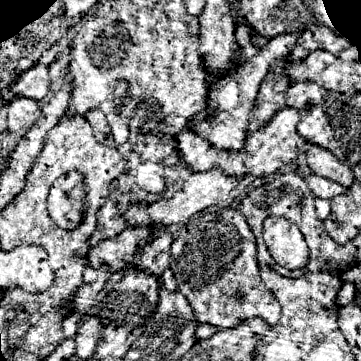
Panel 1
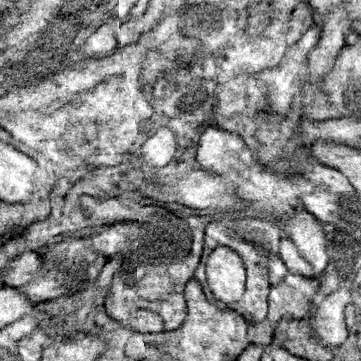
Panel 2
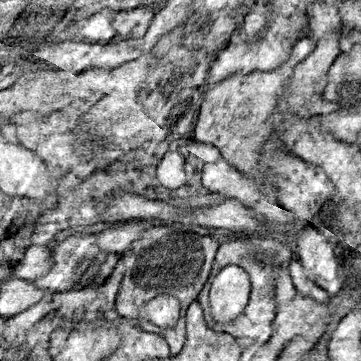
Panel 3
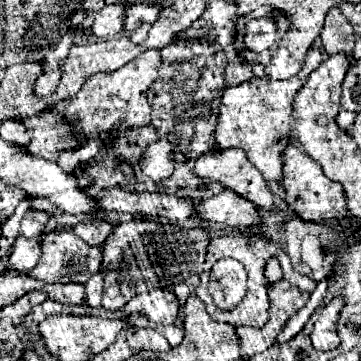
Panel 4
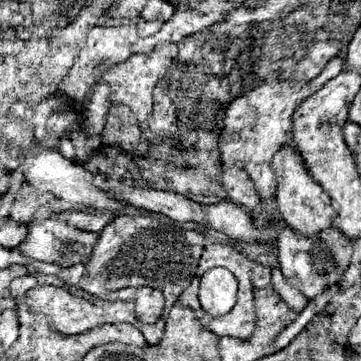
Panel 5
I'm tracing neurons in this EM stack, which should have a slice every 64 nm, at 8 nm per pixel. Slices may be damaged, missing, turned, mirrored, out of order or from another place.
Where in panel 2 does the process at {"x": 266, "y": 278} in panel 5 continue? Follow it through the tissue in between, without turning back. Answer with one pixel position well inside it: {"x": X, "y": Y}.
{"x": 278, "y": 271}

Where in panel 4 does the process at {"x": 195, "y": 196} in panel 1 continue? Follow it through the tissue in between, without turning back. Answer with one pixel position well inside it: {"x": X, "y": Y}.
{"x": 235, "y": 211}

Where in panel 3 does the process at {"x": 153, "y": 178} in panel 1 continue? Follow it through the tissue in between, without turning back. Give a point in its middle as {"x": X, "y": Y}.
{"x": 171, "y": 171}

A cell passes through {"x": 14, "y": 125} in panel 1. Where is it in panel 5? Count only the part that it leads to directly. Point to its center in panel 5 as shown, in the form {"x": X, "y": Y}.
{"x": 132, "y": 4}

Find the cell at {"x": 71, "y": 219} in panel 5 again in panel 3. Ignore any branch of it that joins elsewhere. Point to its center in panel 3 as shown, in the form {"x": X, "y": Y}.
{"x": 117, "y": 241}

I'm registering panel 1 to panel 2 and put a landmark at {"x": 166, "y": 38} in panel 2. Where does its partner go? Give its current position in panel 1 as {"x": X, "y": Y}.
{"x": 95, "y": 83}

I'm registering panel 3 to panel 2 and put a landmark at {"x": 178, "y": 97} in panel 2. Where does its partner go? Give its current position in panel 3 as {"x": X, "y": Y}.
{"x": 168, "y": 108}

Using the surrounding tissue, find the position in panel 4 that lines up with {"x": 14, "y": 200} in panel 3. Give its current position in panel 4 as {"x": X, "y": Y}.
{"x": 5, "y": 191}

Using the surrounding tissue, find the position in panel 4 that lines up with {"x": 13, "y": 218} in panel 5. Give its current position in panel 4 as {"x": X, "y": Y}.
{"x": 25, "y": 239}

